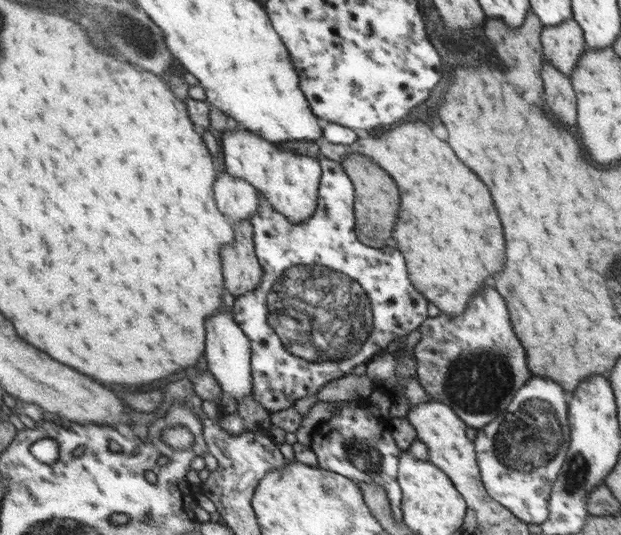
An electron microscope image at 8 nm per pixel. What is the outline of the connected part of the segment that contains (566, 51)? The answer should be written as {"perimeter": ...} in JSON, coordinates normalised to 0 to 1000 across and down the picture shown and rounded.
{"perimeter":[[[921,34],[900,47],[876,50],[874,105],[908,140],[916,142],[932,103],[944,92],[937,52]]]}

